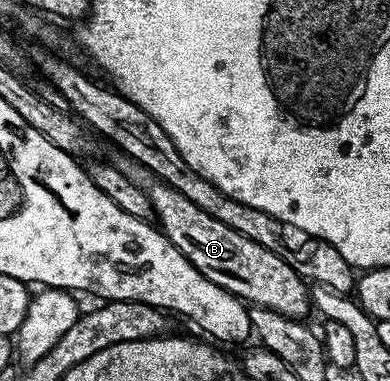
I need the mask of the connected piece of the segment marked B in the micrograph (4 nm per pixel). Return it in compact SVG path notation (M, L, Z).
M120 155L118 159L114 161L115 168L121 170L130 181L146 189L152 215L156 218L160 231L205 278L244 303L275 310L286 317L302 320L307 318L306 315L311 311L310 289L287 262L266 250L260 243L253 242L223 222L218 222L163 181L154 180L152 173L132 158Z

